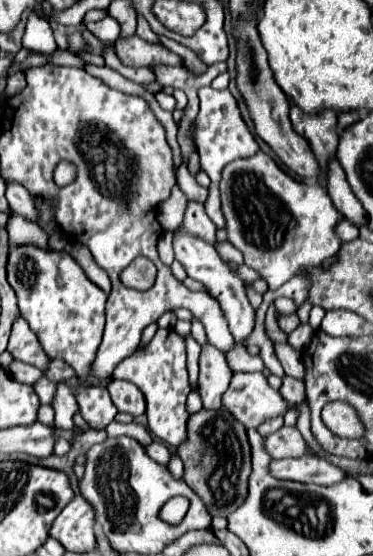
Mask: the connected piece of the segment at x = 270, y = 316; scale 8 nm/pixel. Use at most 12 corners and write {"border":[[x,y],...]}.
{"border":[[275,306],[265,316],[266,333],[271,341],[287,343],[288,336],[279,328]]}

